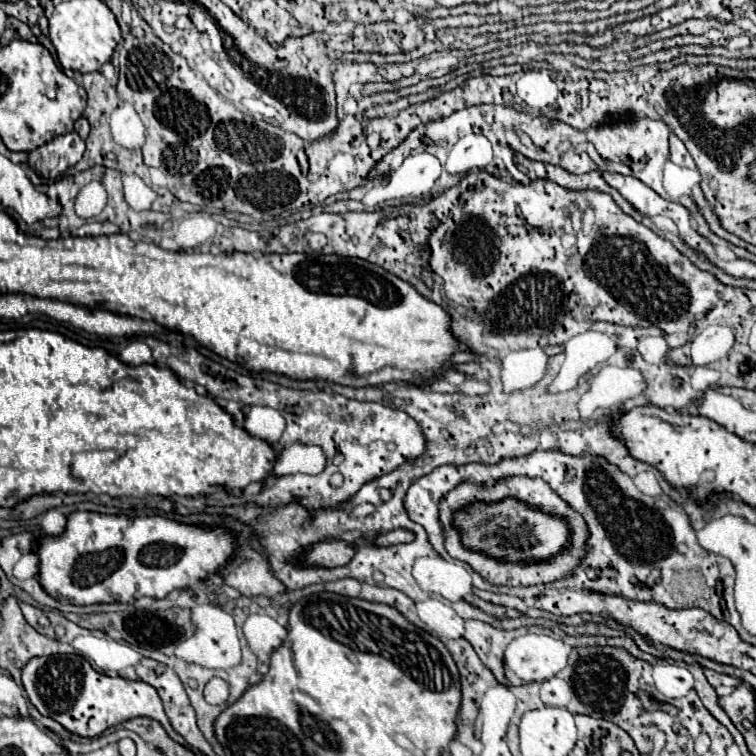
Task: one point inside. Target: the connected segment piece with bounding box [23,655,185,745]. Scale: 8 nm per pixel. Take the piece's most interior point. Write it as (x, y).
(66, 688)

